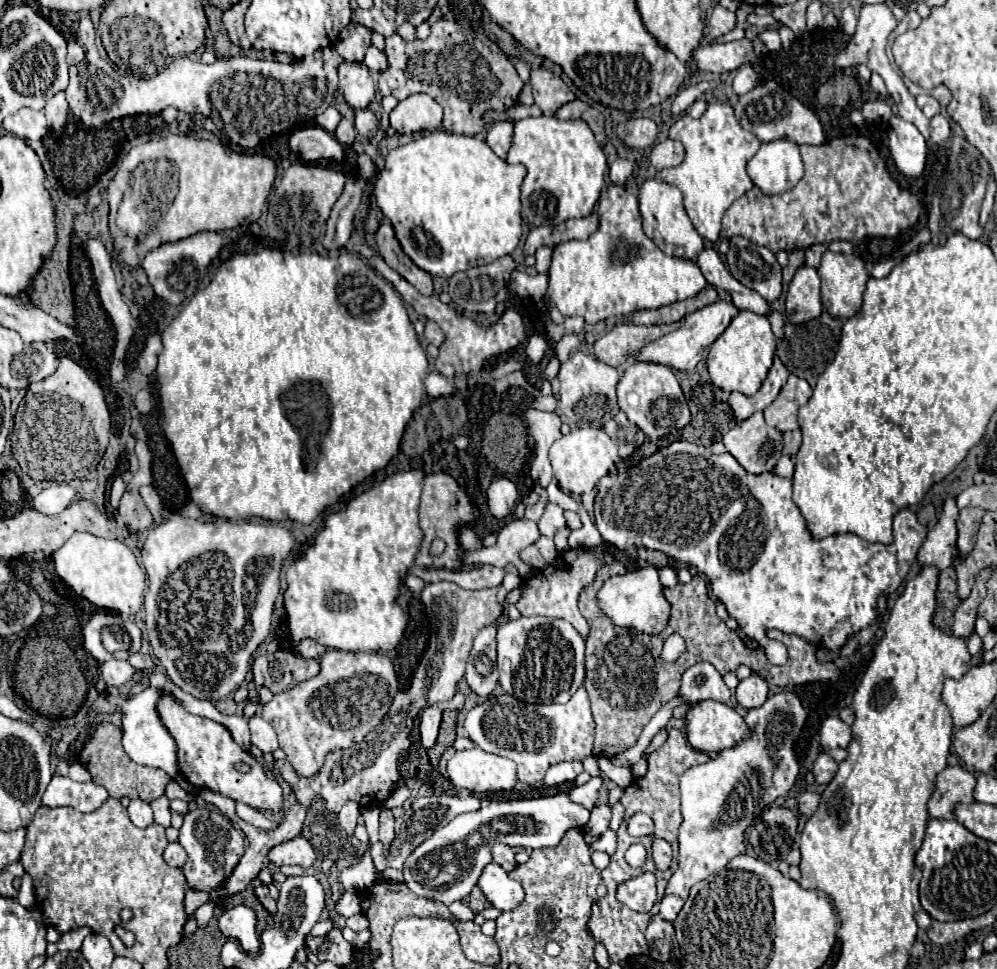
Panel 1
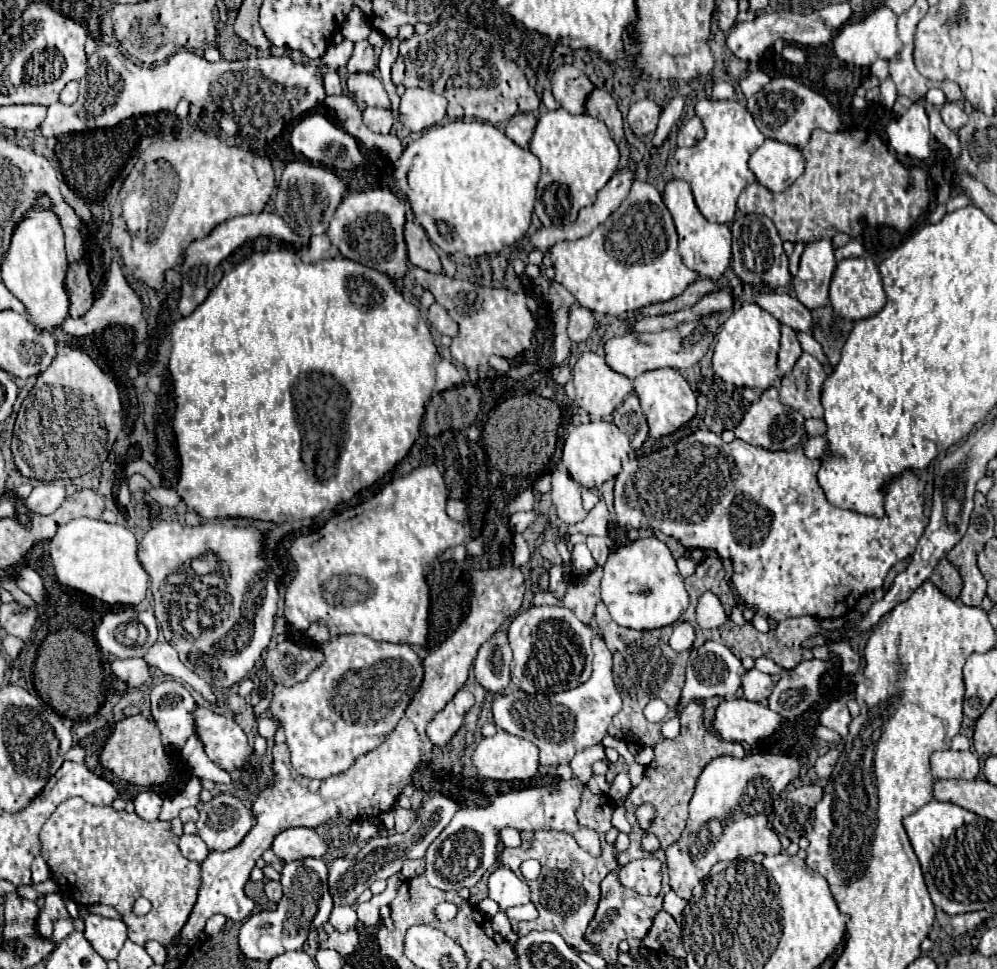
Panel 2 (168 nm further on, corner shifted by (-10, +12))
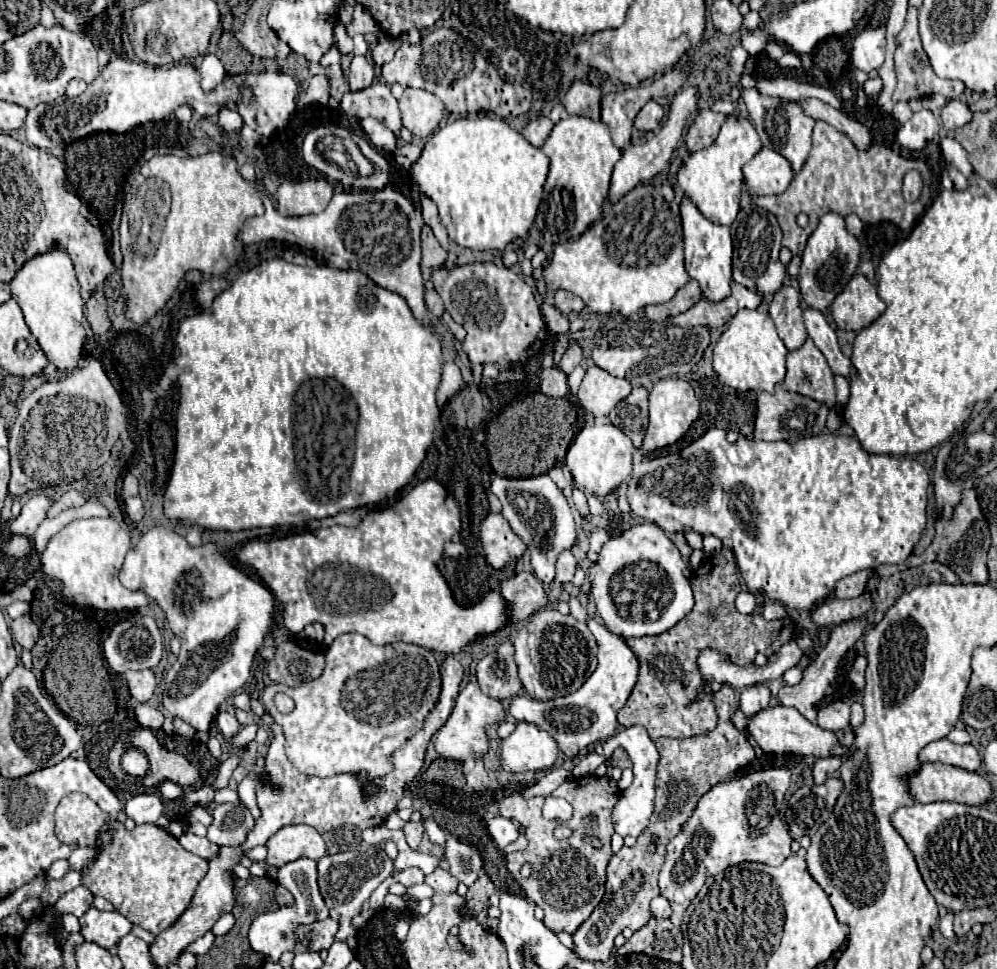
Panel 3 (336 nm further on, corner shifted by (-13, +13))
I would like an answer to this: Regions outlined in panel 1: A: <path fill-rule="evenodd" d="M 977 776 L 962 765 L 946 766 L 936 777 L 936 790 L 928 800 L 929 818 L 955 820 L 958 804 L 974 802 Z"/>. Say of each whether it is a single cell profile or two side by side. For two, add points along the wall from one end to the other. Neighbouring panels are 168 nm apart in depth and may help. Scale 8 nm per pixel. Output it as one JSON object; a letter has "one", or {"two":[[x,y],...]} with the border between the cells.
{"A":"one"}

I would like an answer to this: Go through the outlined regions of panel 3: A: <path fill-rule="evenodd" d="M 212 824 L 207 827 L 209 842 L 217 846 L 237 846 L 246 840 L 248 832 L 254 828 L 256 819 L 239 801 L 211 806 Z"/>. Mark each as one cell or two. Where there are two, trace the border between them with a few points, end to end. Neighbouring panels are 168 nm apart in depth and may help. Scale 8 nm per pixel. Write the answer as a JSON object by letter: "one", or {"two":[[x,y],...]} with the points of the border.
{"A":"one"}

